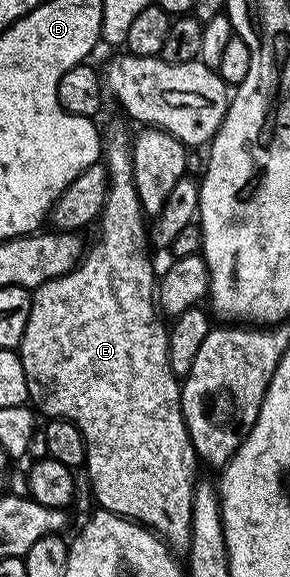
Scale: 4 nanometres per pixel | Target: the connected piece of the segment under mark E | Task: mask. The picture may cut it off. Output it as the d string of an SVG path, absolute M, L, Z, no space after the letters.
M115 127L111 136L105 139L105 166L109 176L107 184L107 200L103 206L103 213L97 220L99 236L95 244L86 248L85 254L75 268L61 277L53 277L53 281L45 281L40 287L34 288L29 309L29 321L25 325L25 333L21 337L17 354L21 365L25 369L25 381L27 382L27 397L33 404L34 410L40 416L53 419L68 419L85 437L87 446L87 471L86 482L89 484L94 502L104 511L112 511L115 515L122 515L124 519L130 519L155 532L172 552L185 553L191 544L191 522L193 521L193 493L197 476L197 456L191 438L185 425L183 416L183 392L181 379L173 373L169 365L169 345L167 344L168 324L161 314L161 308L157 302L157 267L151 264L147 256L149 252L149 227L145 222L143 207L137 197L137 185L133 181L133 157L131 156L132 132L127 132L123 127Z

